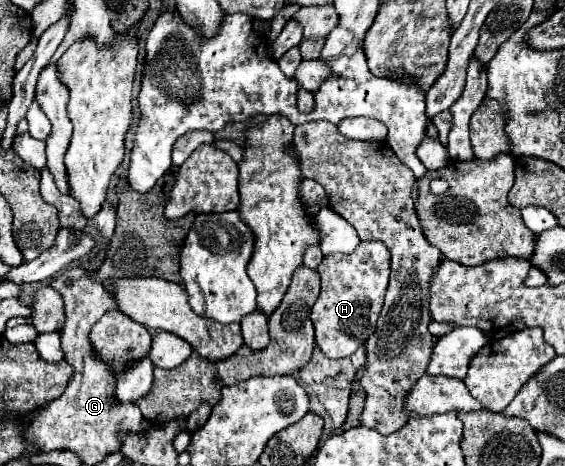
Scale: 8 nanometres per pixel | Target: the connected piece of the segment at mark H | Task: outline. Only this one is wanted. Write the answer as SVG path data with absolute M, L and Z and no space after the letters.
M362 241L358 249L350 255L326 255L318 267L318 275L322 279L320 295L312 307L312 323L316 329L316 345L328 359L344 359L350 357L366 339L374 333L378 315L382 311L382 299L386 295L388 277L390 277L390 253L382 241Z

